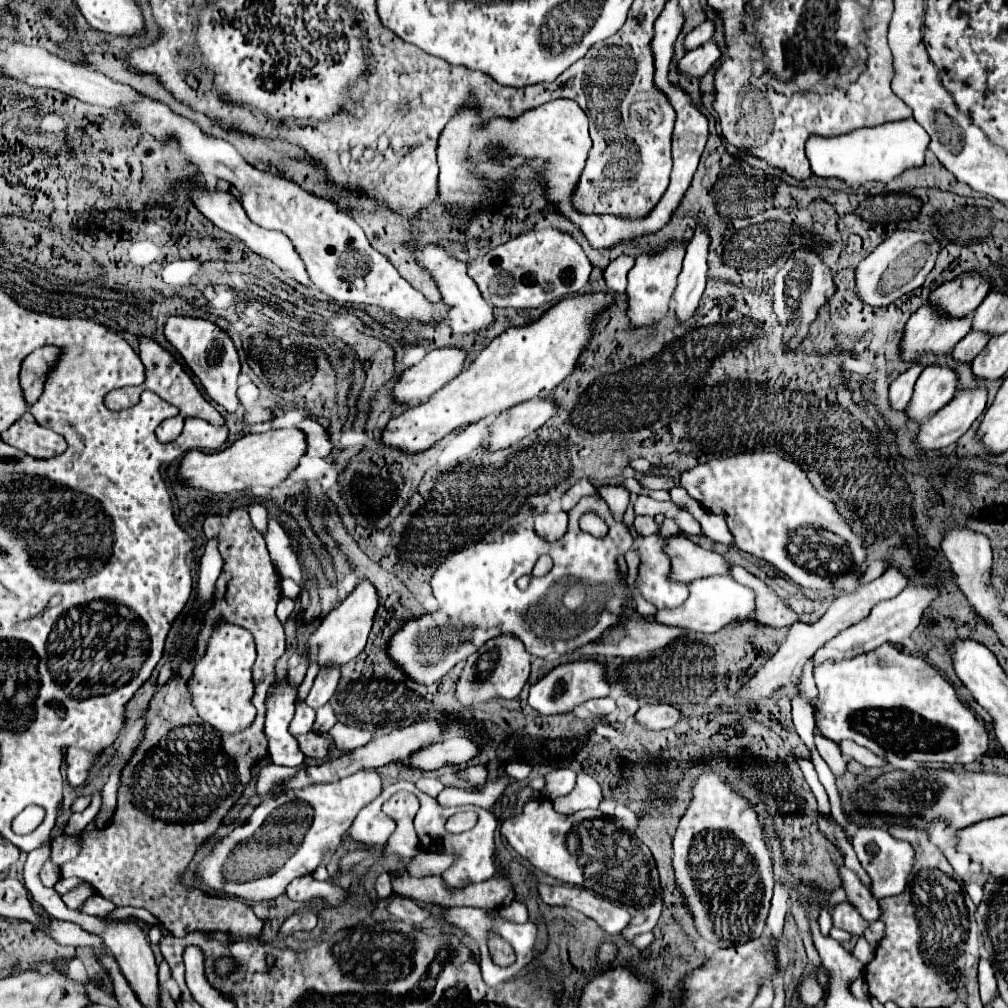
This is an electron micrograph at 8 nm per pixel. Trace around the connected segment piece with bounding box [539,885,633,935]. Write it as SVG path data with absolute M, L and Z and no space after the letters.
M539 885L539 897L547 899L547 905L573 907L581 911L583 915L597 921L597 925L609 935L617 935L633 919L631 913L623 905L615 905L609 899L587 891L585 887Z

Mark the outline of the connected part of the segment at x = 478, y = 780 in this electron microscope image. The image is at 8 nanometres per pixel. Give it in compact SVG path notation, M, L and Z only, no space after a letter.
M477 765L477 767L469 767L467 771L463 771L459 775L467 785L483 785L485 779L487 779L487 769L483 765Z

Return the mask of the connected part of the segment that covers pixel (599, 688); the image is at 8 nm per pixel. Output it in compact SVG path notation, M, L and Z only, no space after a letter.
M575 661L575 663L565 663L565 665L555 667L539 683L535 683L529 693L529 705L539 715L571 713L577 705L589 699L599 699L607 695L609 695L609 683L605 677L605 667L597 661Z

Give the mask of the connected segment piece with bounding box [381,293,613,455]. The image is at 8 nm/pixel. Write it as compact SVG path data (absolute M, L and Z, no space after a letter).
M607 293L571 295L543 313L537 321L525 327L509 327L479 353L465 373L435 391L425 403L407 409L399 417L393 417L383 429L381 443L409 455L423 453L445 435L469 423L501 413L523 401L545 397L573 373L571 369L575 369L575 361L591 337L593 321L611 303L611 295Z

